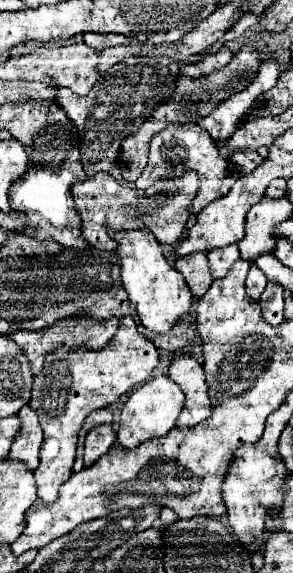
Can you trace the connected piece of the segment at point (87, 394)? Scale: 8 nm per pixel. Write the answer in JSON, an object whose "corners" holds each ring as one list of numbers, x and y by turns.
{"corners":[[132,316,120,318,120,328,116,336,102,350,78,352,58,348,50,352,44,360,42,372,34,378,34,390,30,398,30,408,38,414,40,426,44,430,44,442,40,450,40,466,34,470,38,484,38,498,52,504,58,496,60,486,70,478,78,430,86,416,98,408,114,404,122,394,132,392,138,384,150,380,154,368,160,362,156,346,138,334]]}

